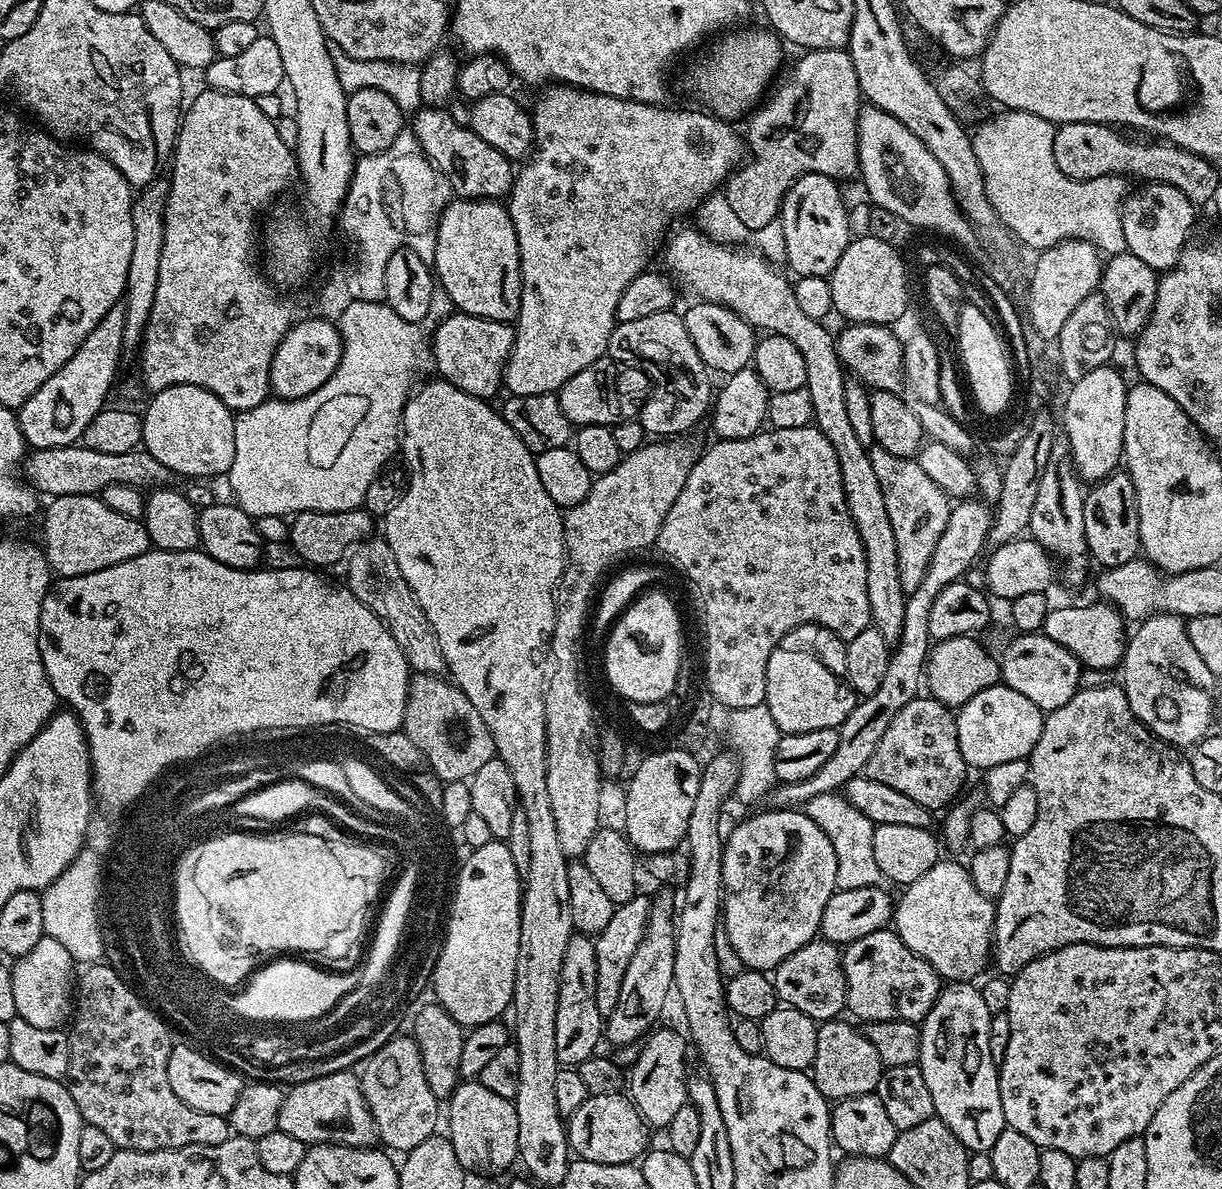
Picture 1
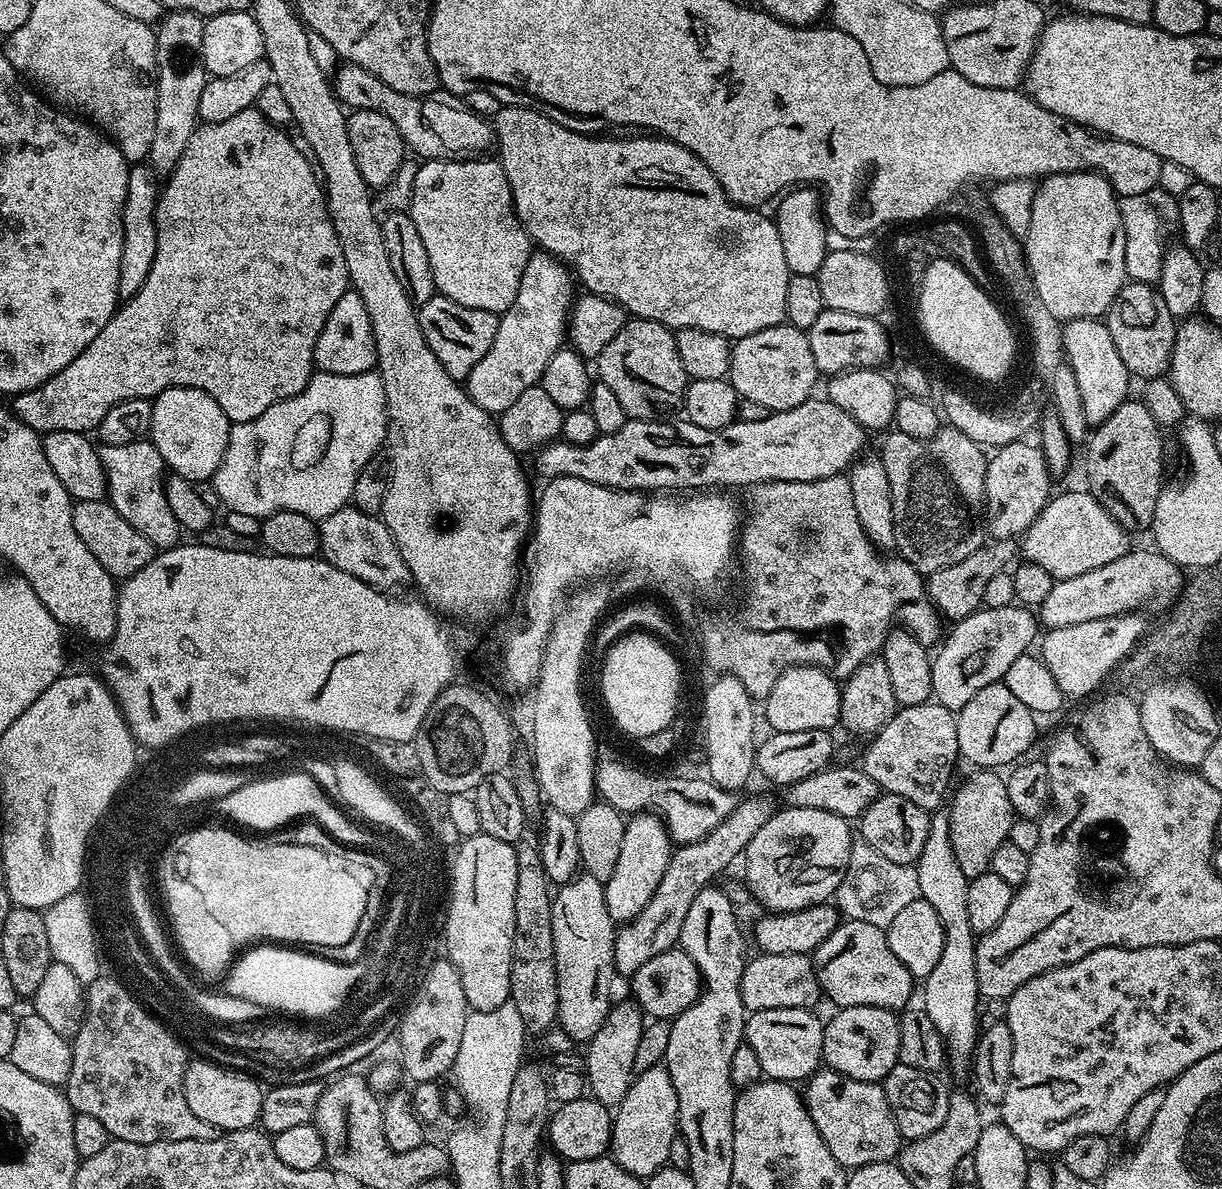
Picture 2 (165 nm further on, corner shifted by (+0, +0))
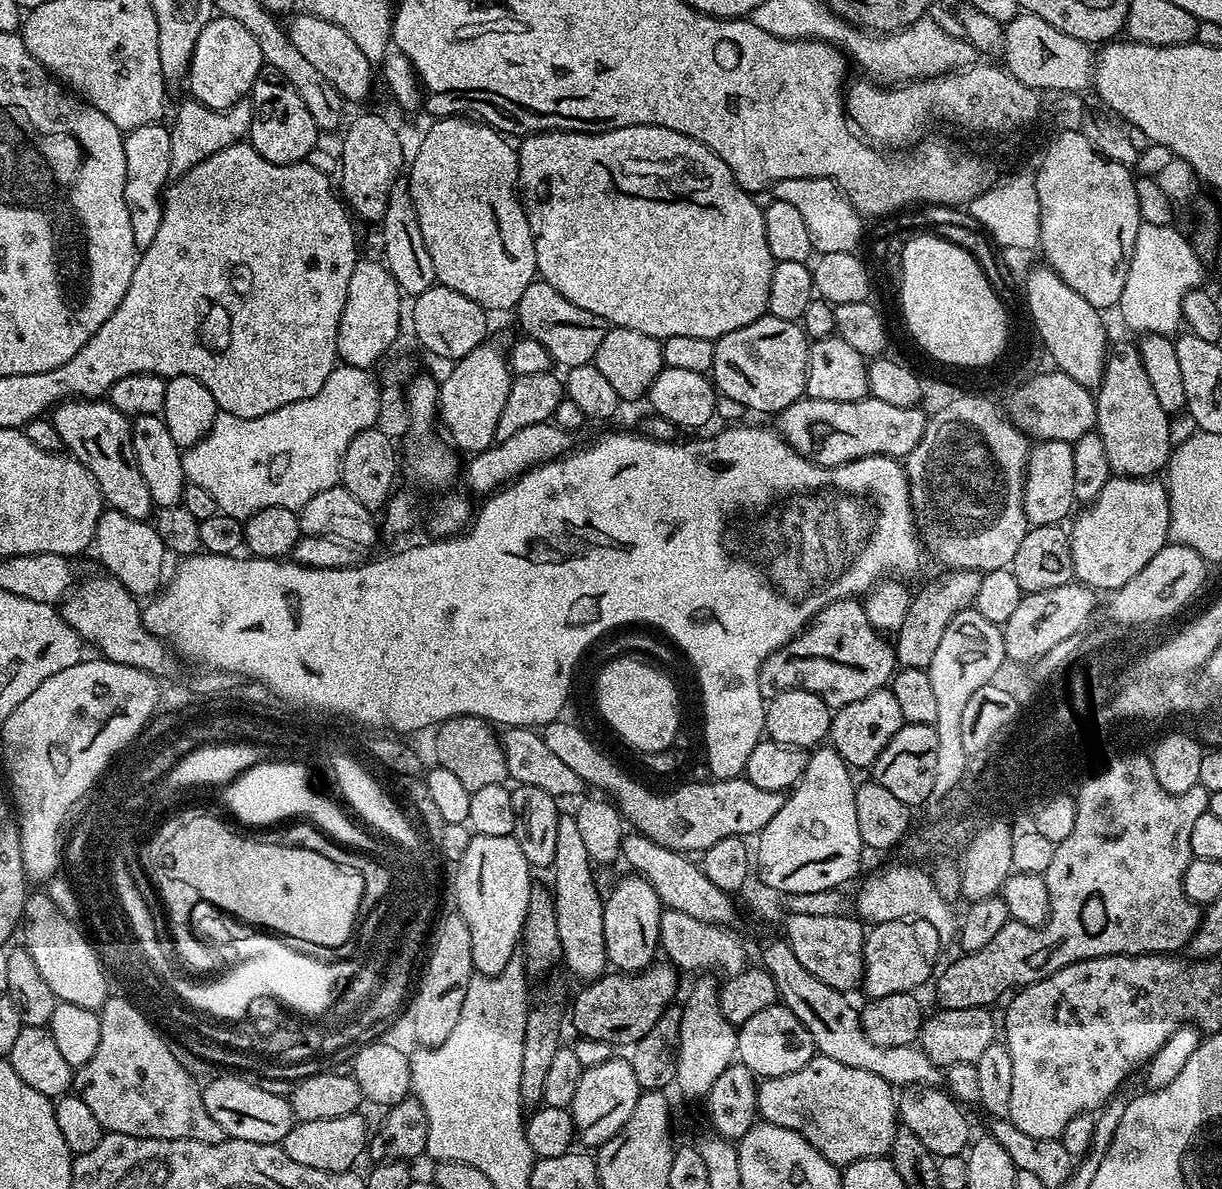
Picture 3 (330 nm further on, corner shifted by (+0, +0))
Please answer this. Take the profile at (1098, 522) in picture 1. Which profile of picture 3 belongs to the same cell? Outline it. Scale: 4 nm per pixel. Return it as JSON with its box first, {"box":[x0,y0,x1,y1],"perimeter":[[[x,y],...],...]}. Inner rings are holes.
{"box":[1095,344,1174,478],"perimeter":[[[1133,344],[1111,345],[1104,361],[1104,378],[1095,389],[1096,426],[1106,446],[1106,458],[1113,473],[1133,478],[1152,478],[1168,467],[1174,445],[1170,440],[1170,414],[1158,402],[1146,366],[1142,366],[1140,349]]]}

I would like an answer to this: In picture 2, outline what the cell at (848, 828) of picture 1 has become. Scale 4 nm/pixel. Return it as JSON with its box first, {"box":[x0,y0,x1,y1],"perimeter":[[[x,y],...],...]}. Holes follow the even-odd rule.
{"box":[834,839,920,929],"perimeter":[[[853,839],[848,872],[842,878],[834,897],[835,907],[841,917],[858,922],[870,922],[870,926],[887,929],[901,910],[910,902],[920,899],[918,870],[910,864],[895,864],[890,858],[882,858],[874,846],[864,840]]]}

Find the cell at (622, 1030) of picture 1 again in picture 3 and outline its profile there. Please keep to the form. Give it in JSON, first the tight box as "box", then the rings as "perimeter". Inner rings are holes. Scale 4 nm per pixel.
{"box":[570,1058,641,1150],"perimeter":[[[611,1058],[601,1065],[585,1068],[570,1109],[579,1143],[589,1144],[584,1146],[595,1150],[614,1138],[614,1134],[630,1122],[630,1114],[634,1114],[634,1106],[638,1106],[641,1091],[628,1058]]]}

